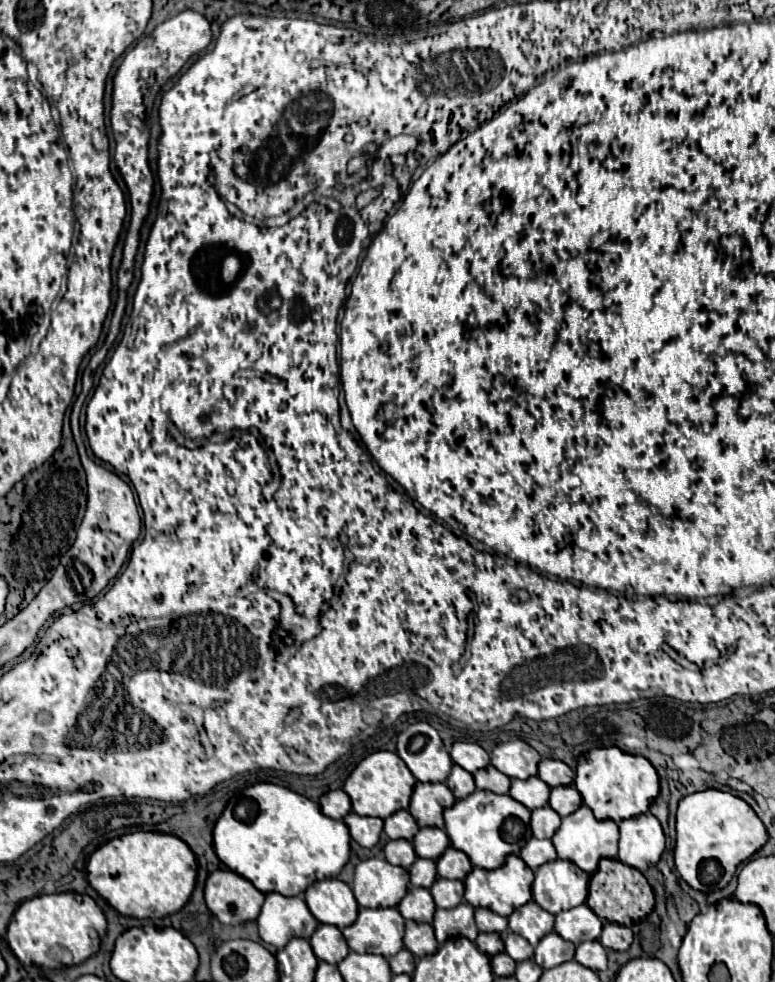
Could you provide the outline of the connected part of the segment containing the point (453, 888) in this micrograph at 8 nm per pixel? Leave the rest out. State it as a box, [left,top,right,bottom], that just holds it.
[430,878,464,908]

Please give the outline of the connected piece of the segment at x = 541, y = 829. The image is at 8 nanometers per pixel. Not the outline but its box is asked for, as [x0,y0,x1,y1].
[530,806,560,838]

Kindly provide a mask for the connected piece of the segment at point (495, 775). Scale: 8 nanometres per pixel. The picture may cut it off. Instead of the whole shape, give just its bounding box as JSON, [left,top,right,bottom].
[474,764,510,794]

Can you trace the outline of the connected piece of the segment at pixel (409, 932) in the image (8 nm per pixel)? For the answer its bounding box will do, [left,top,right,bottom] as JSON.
[404,920,438,958]

